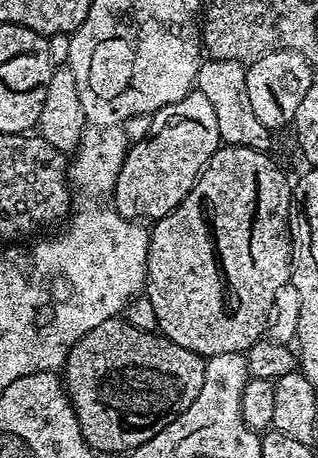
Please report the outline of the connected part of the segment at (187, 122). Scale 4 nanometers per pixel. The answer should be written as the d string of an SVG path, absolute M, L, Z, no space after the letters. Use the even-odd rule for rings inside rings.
M194 91L178 101L170 101L152 114L149 130L128 146L111 204L129 221L152 223L165 217L195 187L205 164L221 148L219 123L207 95ZM142 217L142 218L141 218Z

